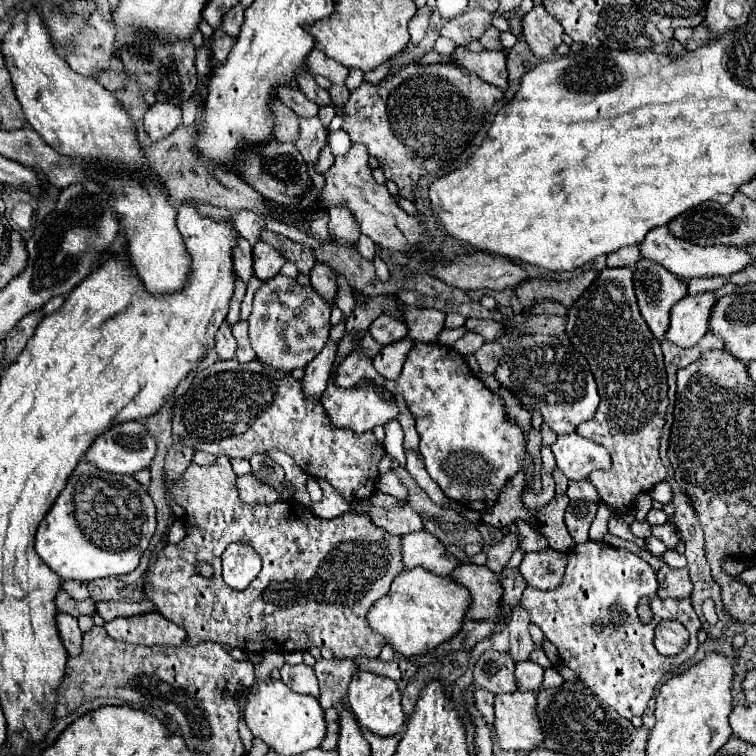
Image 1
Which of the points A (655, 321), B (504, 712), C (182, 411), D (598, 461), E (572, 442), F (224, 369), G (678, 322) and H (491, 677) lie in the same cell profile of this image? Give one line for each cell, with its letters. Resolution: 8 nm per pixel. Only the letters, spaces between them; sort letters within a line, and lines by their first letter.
A
B
C F
D E
G
H

